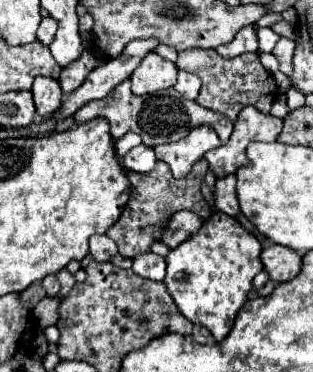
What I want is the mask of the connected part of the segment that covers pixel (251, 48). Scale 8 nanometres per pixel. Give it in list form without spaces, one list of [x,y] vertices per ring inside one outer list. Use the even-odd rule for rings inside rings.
[[[254,26],[242,28],[230,44],[216,48],[216,52],[224,58],[234,58],[242,52],[256,52],[256,50],[258,50],[258,38],[256,38],[256,28]]]

